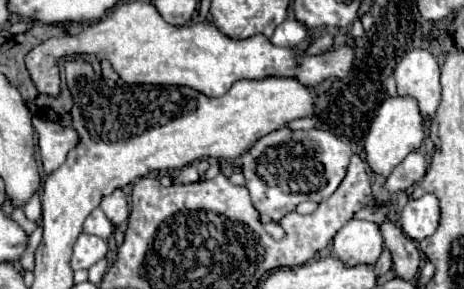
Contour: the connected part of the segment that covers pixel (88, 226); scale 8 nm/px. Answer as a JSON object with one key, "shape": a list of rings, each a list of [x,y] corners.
{"shape":[[[95,209],[87,219],[85,219],[85,225],[83,225],[83,231],[85,233],[91,233],[91,235],[97,235],[101,239],[109,239],[115,231],[115,227],[111,225],[111,221],[107,219],[107,215],[101,211],[101,209]]]}

